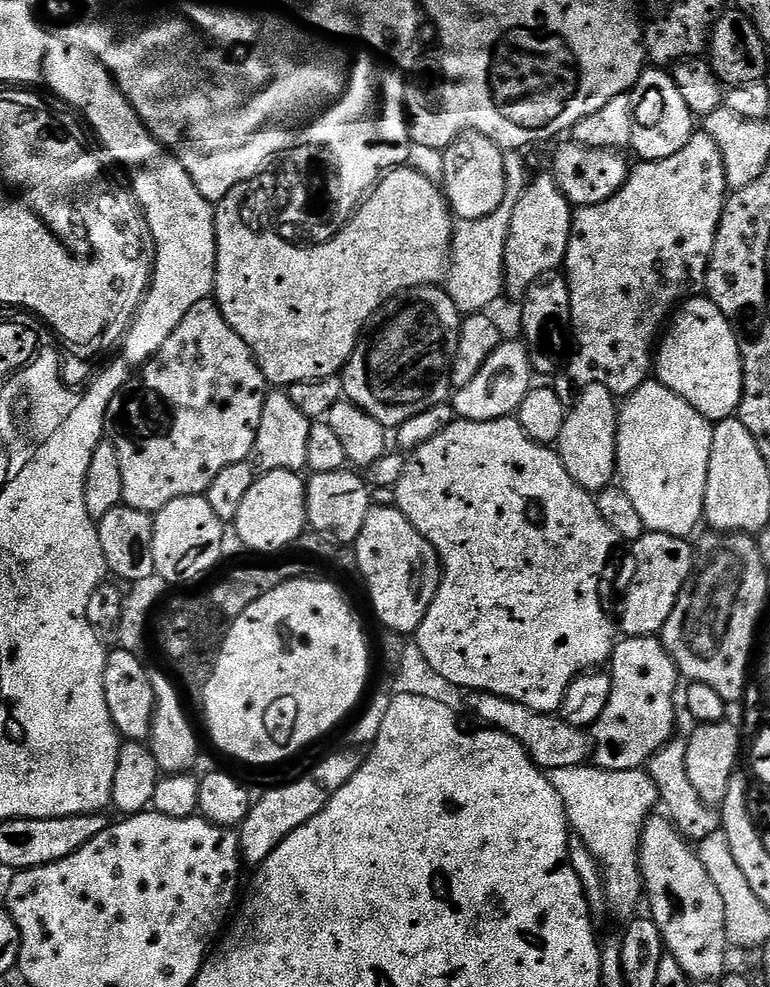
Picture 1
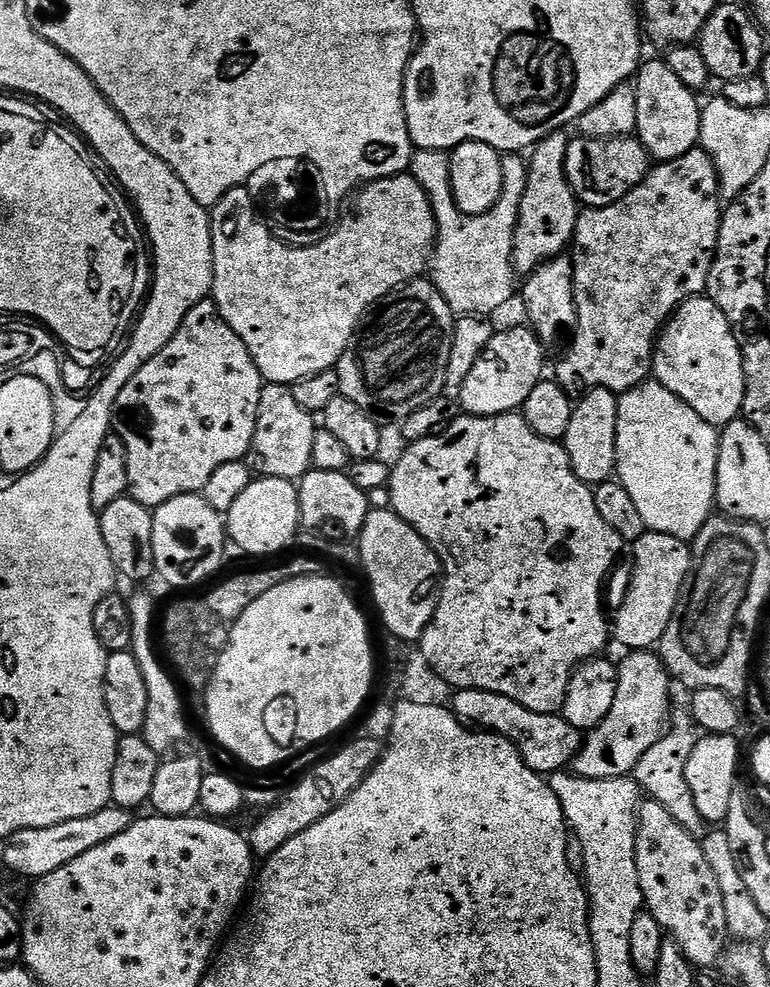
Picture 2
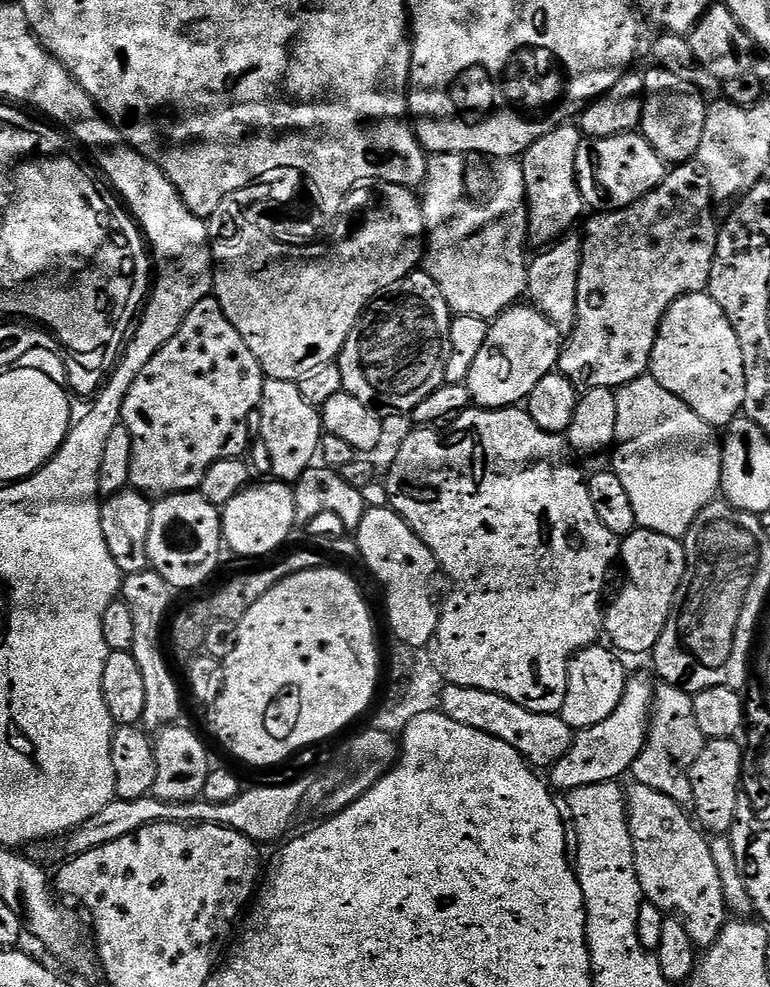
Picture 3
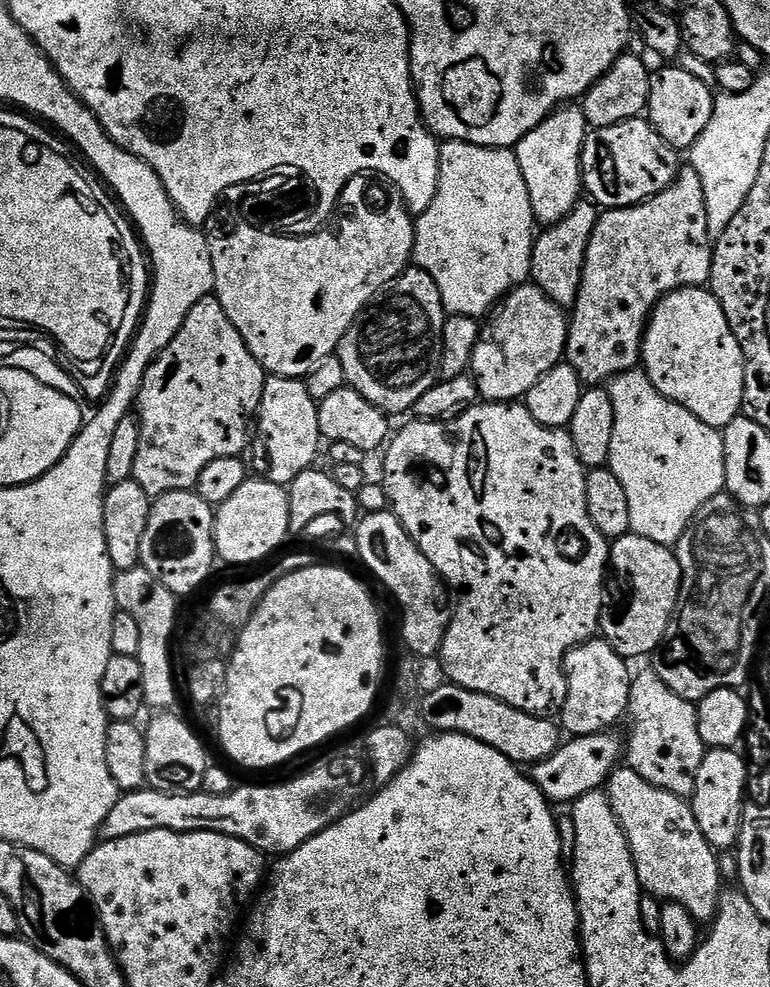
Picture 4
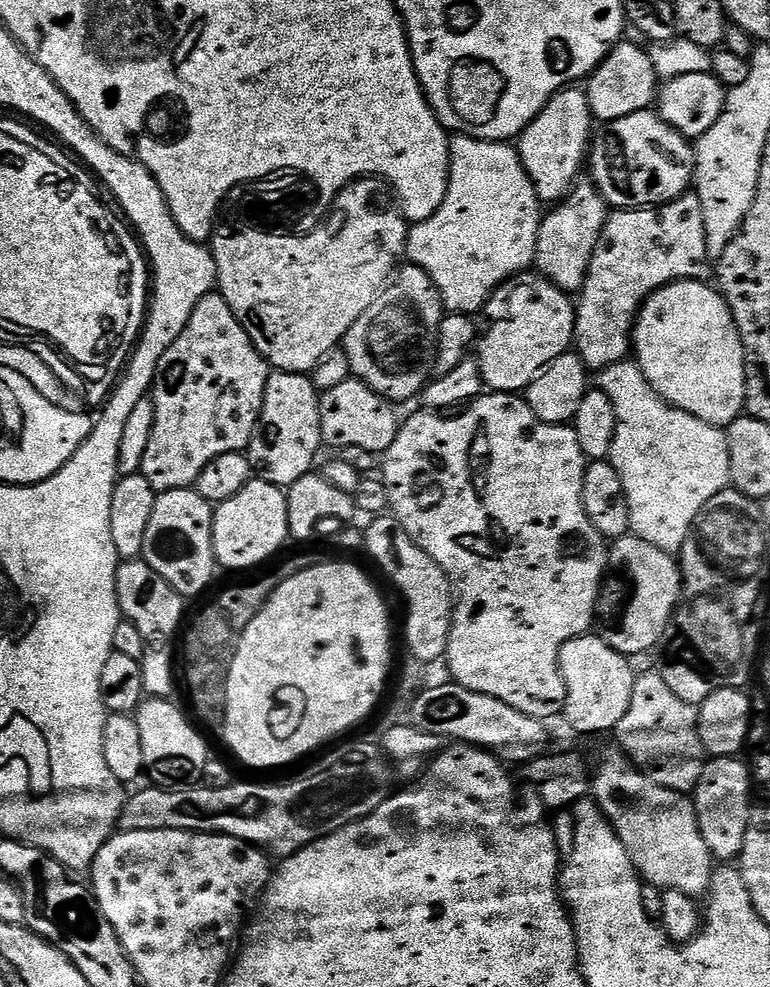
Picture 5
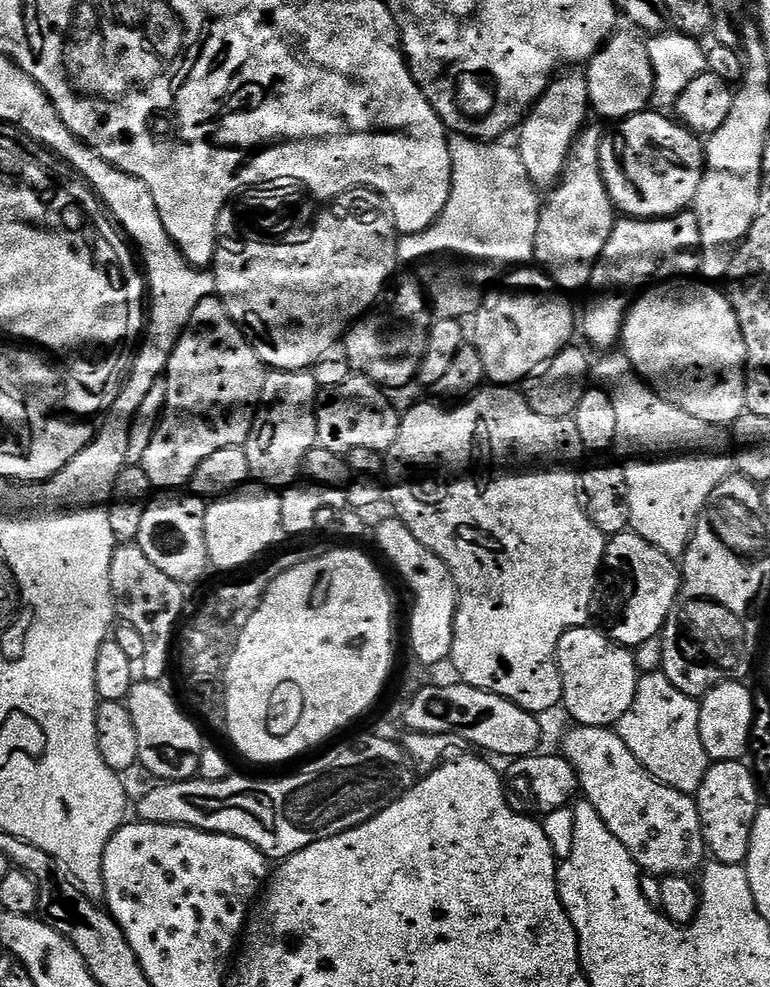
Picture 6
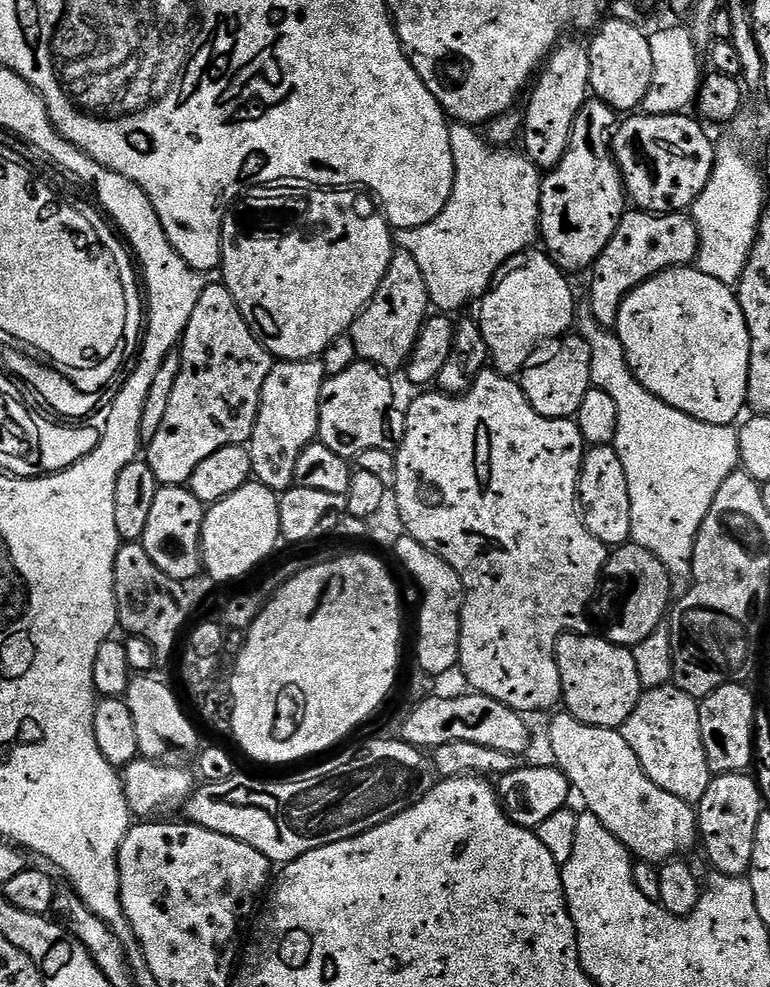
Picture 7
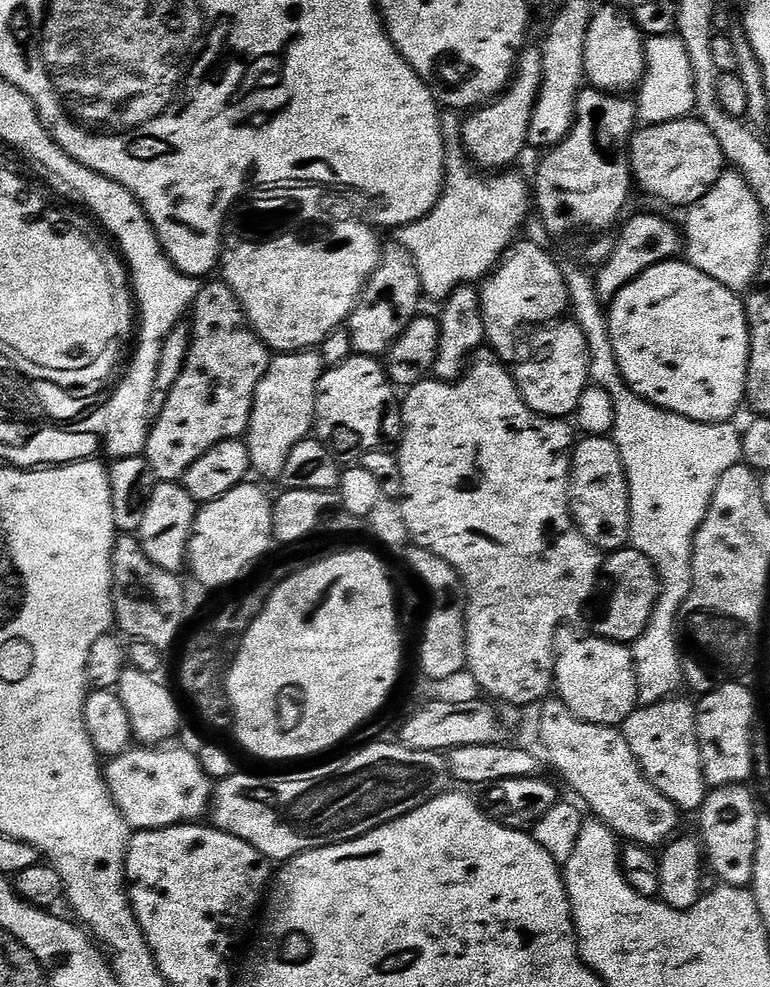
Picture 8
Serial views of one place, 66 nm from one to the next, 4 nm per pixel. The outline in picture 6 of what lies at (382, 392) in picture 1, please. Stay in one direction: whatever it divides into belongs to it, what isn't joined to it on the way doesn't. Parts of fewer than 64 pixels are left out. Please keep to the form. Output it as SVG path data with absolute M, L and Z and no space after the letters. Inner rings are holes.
M397 275L391 281L390 287L384 295L353 323L343 337L342 343L350 354L350 362L353 369L359 375L370 378L374 383L385 390L392 388L404 388L408 383L416 380L418 370L422 366L422 358L426 354L426 342L432 329L434 313L430 307L430 301L426 295L426 288L423 283L415 280L417 277Z

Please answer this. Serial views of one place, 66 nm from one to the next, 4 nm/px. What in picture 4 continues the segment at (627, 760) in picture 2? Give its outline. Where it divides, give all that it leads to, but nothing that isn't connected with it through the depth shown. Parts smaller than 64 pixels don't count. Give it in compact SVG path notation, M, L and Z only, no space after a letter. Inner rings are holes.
M611 731L599 732L593 736L574 736L565 739L559 750L550 754L542 762L531 765L530 778L538 790L553 805L571 805L573 800L582 798L582 794L599 792L607 785L612 771L622 760L622 740L612 736Z

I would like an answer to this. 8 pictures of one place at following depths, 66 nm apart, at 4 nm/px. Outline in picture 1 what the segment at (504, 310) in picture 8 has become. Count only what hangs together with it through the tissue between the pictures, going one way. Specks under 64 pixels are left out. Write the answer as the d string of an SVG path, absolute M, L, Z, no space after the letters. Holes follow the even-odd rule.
M505 339L486 358L486 364L466 386L457 389L450 403L453 413L468 421L494 421L513 415L520 407L522 398L532 387L534 373L528 357L528 349L519 339ZM517 340L517 341L516 341ZM532 380L532 381L531 381Z

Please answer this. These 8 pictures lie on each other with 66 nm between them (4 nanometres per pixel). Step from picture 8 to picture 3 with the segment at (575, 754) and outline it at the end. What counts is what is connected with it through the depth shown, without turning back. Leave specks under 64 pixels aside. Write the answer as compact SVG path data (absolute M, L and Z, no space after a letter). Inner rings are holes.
M635 782L629 785L626 788L628 825L643 899L662 910L676 908L675 915L686 926L686 934L697 949L707 950L730 920L709 837L683 807L665 794Z

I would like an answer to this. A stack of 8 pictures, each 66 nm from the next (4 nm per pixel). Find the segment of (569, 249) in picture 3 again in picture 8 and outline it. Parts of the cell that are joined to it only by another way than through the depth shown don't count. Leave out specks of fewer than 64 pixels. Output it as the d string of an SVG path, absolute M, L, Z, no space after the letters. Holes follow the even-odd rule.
M591 86L581 91L570 134L562 143L547 149L536 168L534 208L540 211L540 220L550 235L572 236L583 228L604 234L616 219L619 221L625 215L628 195L632 188L634 192L628 146L637 127L635 99L599 92Z

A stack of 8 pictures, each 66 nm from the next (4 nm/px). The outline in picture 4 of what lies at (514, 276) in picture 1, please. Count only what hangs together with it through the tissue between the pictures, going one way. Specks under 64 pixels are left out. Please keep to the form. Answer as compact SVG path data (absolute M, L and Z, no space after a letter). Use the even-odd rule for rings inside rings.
M561 106L541 124L534 126L526 138L517 142L514 151L518 166L522 166L522 178L526 178L526 190L530 190L530 206L537 225L551 226L562 222L566 214L581 203L584 175L580 169L580 159L589 131L590 125L584 117L583 107Z

